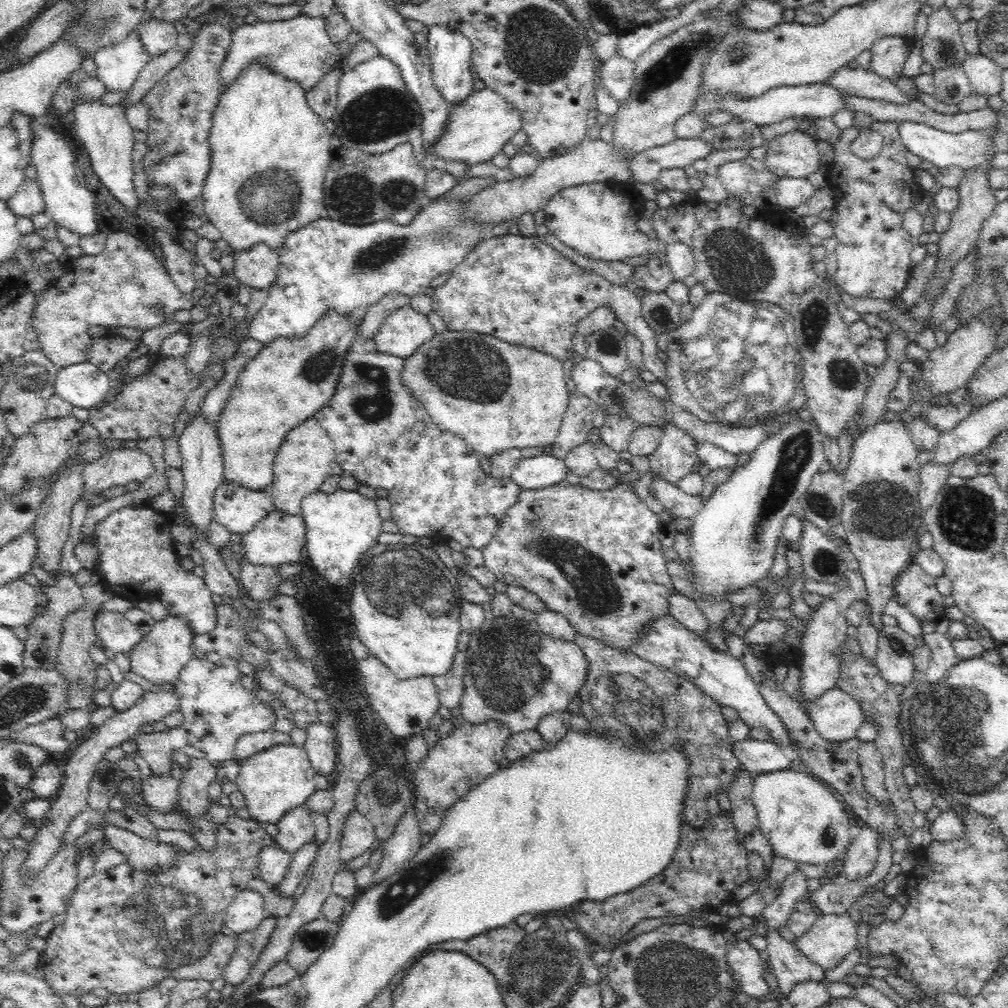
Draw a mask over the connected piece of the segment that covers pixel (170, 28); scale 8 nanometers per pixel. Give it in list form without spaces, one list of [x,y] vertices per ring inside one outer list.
[[[151,18],[138,29],[140,43],[151,58],[161,56],[177,46],[179,33],[172,22]]]

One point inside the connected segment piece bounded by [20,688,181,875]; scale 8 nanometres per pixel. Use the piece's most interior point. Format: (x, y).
(154, 705)

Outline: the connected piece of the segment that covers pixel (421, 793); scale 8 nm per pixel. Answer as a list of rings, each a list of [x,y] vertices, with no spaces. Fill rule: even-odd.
[[[488,720],[480,724],[467,722],[454,729],[448,737],[439,739],[429,750],[427,758],[416,764],[412,787],[415,815],[422,834],[436,832],[442,824],[445,812],[457,800],[488,777],[500,772],[502,766],[499,762],[505,758],[504,748],[510,736],[510,728],[503,721]]]

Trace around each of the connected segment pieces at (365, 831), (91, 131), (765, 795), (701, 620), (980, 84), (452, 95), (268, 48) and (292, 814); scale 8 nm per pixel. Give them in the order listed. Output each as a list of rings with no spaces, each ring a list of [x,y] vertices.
[[[357,810],[350,811],[344,819],[344,832],[339,850],[343,864],[364,854],[366,848],[376,840],[375,826]]]
[[[77,98],[74,104],[76,121],[75,134],[84,144],[88,152],[90,166],[102,182],[102,186],[133,215],[136,215],[140,205],[144,203],[136,193],[134,185],[134,160],[132,159],[132,145],[134,144],[133,130],[125,118],[125,109],[119,105],[106,107],[96,102],[81,102]]]
[[[792,769],[754,773],[752,778],[752,802],[757,810],[759,828],[774,854],[812,866],[826,866],[842,858],[852,844],[856,818],[828,785],[812,774]]]
[[[672,592],[669,599],[670,617],[684,625],[684,628],[695,632],[700,637],[706,636],[709,630],[708,620],[705,615],[697,608],[694,601],[689,600],[677,592]]]
[[[982,54],[968,55],[962,64],[972,90],[978,94],[998,95],[1003,69]]]
[[[428,27],[427,50],[430,56],[430,65],[433,83],[440,91],[445,101],[456,104],[462,103],[474,90],[471,69],[471,40],[462,32],[453,31],[446,27]]]
[[[302,14],[289,20],[245,24],[231,31],[231,47],[220,72],[220,93],[240,76],[250,62],[261,62],[265,68],[296,81],[305,93],[310,92],[325,74],[338,67],[342,59],[338,48],[327,36],[325,26],[324,19]]]
[[[306,803],[288,811],[280,822],[277,822],[278,833],[273,837],[274,843],[285,851],[295,853],[306,842],[315,838],[315,824],[312,812]]]

